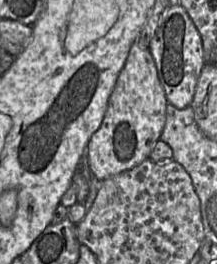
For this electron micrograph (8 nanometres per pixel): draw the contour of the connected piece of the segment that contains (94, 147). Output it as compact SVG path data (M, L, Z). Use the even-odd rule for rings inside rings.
M134 42L110 94L102 123L87 144L92 174L103 181L149 158L164 128L167 104L149 48L142 48Z

